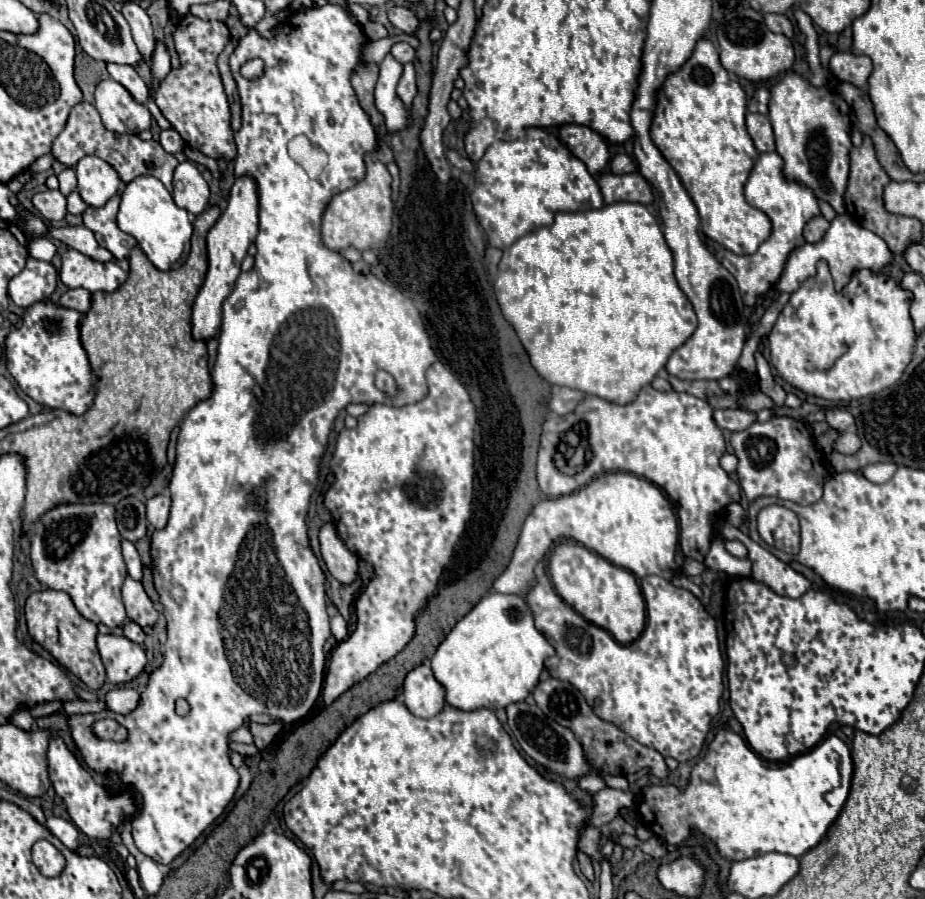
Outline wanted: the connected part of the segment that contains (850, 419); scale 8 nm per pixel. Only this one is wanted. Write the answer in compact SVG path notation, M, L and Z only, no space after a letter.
M834 408L834 410L828 410L826 412L826 420L832 428L844 432L848 430L852 424L854 424L854 416L848 412L848 410L840 410L840 408Z

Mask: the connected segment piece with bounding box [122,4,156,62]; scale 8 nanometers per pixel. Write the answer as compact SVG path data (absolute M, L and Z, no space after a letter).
M124 4L122 14L130 24L134 42L138 44L138 52L142 52L144 62L150 62L156 44L154 44L154 34L152 34L152 24L148 14L138 4Z

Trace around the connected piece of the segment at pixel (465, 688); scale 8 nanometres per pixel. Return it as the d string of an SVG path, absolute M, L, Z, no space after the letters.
M488 592L440 642L436 654L430 660L434 678L444 686L444 702L452 708L472 712L478 708L506 708L512 702L522 702L538 684L544 660L554 654L550 642L536 630L528 604L520 594Z

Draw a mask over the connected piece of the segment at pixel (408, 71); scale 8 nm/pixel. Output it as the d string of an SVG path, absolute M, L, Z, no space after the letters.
M412 62L404 64L404 72L402 72L400 82L398 82L398 96L404 100L406 106L410 106L412 98L416 96L416 78L414 78Z

